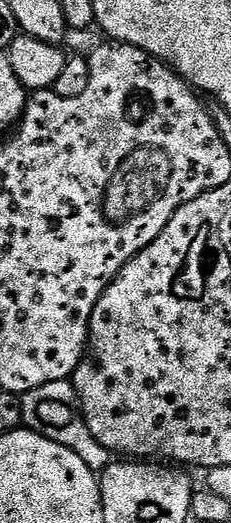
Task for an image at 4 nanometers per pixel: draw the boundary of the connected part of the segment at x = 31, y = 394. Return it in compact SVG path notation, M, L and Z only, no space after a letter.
M71 380L49 382L45 386L37 386L37 390L22 393L23 423L30 431L41 434L77 454L85 462L85 466L102 470L112 463L113 454L89 430L83 413L79 410L79 399L75 393L75 385Z

